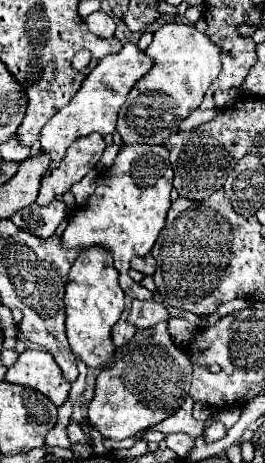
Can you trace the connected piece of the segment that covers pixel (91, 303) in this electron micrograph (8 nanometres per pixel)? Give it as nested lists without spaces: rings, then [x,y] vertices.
[[[91,246],[85,248],[75,264],[69,270],[69,282],[65,290],[65,312],[67,312],[67,340],[69,346],[81,362],[95,370],[109,368],[113,364],[115,346],[111,342],[111,328],[121,318],[123,306],[123,290],[119,286],[119,274],[113,268],[111,252]]]

